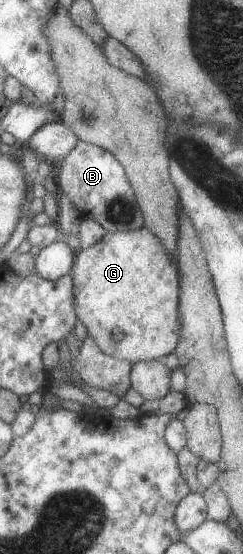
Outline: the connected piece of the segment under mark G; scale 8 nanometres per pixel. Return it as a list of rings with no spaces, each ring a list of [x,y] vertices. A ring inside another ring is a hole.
[[[142,227],[130,232],[105,233],[96,244],[76,251],[70,276],[76,320],[82,323],[102,354],[126,360],[132,366],[136,362],[160,359],[176,348],[180,338],[179,273],[176,262],[150,230]]]

